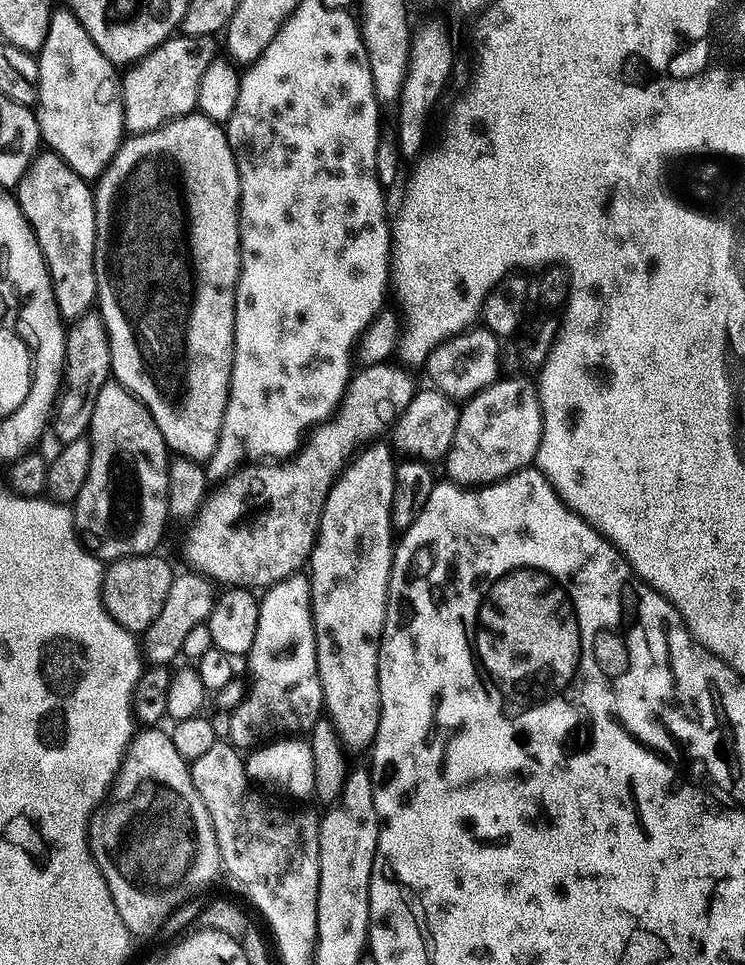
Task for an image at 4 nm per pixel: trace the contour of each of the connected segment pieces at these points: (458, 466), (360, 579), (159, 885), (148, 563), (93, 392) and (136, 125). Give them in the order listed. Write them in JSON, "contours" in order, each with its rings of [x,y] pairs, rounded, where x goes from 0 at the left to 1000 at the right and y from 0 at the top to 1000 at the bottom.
{"contours":[[[[693,390],[685,391],[683,394],[667,392],[654,402],[624,413],[616,424],[607,463],[599,472],[600,496],[624,504],[648,504],[660,502],[664,497],[674,497],[698,485],[710,484],[718,478],[729,440],[721,399],[715,395],[713,398],[709,394],[697,394]]],[[[499,458],[495,464],[485,463],[458,486],[455,493],[446,498],[446,507],[438,512],[435,523],[430,530],[430,546],[424,548],[424,563],[419,565],[416,577],[416,604],[419,607],[419,648],[424,658],[424,693],[430,699],[430,710],[435,716],[434,733],[438,735],[439,745],[444,746],[456,764],[456,770],[463,776],[493,776],[505,765],[505,758],[510,751],[510,712],[507,711],[507,678],[510,677],[510,662],[515,656],[515,637],[521,627],[521,600],[526,594],[526,574],[529,571],[529,548],[526,546],[526,517],[529,516],[529,491],[533,478],[526,477],[528,465],[519,459]]],[[[199,752],[188,756],[193,759],[184,758],[179,762],[177,769],[172,772],[166,791],[161,793],[161,800],[152,808],[140,832],[125,841],[123,851],[118,853],[118,876],[123,882],[126,893],[132,897],[132,902],[137,902],[137,906],[148,918],[148,926],[153,931],[153,939],[158,939],[158,947],[164,951],[164,955],[170,960],[173,967],[183,972],[207,969],[230,951],[231,945],[239,944],[246,937],[255,936],[262,928],[271,927],[289,914],[290,907],[297,907],[298,904],[295,882],[287,864],[287,856],[282,852],[277,831],[271,831],[271,827],[258,809],[254,789],[247,788],[244,782],[239,781],[239,777],[234,775],[230,762],[224,758],[213,759],[215,756],[213,753]]],[[[215,574],[197,576],[172,576],[166,580],[152,580],[140,590],[140,627],[142,632],[174,656],[192,657],[212,640],[212,632],[217,632],[217,624],[223,624],[223,616],[228,616],[228,607],[234,600],[234,592]]],[[[119,321],[95,333],[86,359],[87,381],[91,382],[94,403],[89,404],[86,415],[82,416],[82,428],[77,430],[75,441],[67,447],[71,453],[81,455],[82,461],[109,455],[122,445],[123,426],[132,412],[132,404],[137,404],[140,397],[148,393],[148,354],[141,328],[136,327],[133,322]]],[[[232,35],[176,67],[164,79],[168,134],[177,139],[205,137],[227,124],[254,119],[263,112],[266,85],[271,85],[277,68],[291,61],[289,45],[282,37]]]]}

